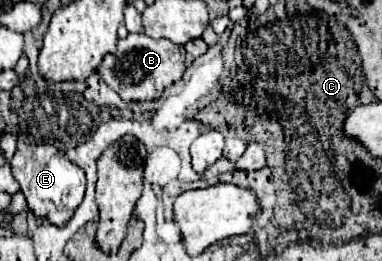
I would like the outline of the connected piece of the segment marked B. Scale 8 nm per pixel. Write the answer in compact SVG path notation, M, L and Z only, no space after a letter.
M130 33L126 39L118 41L114 55L104 57L98 71L106 85L122 95L124 101L154 101L170 83L182 79L186 69L184 55L184 47L168 39L152 39L146 33Z

